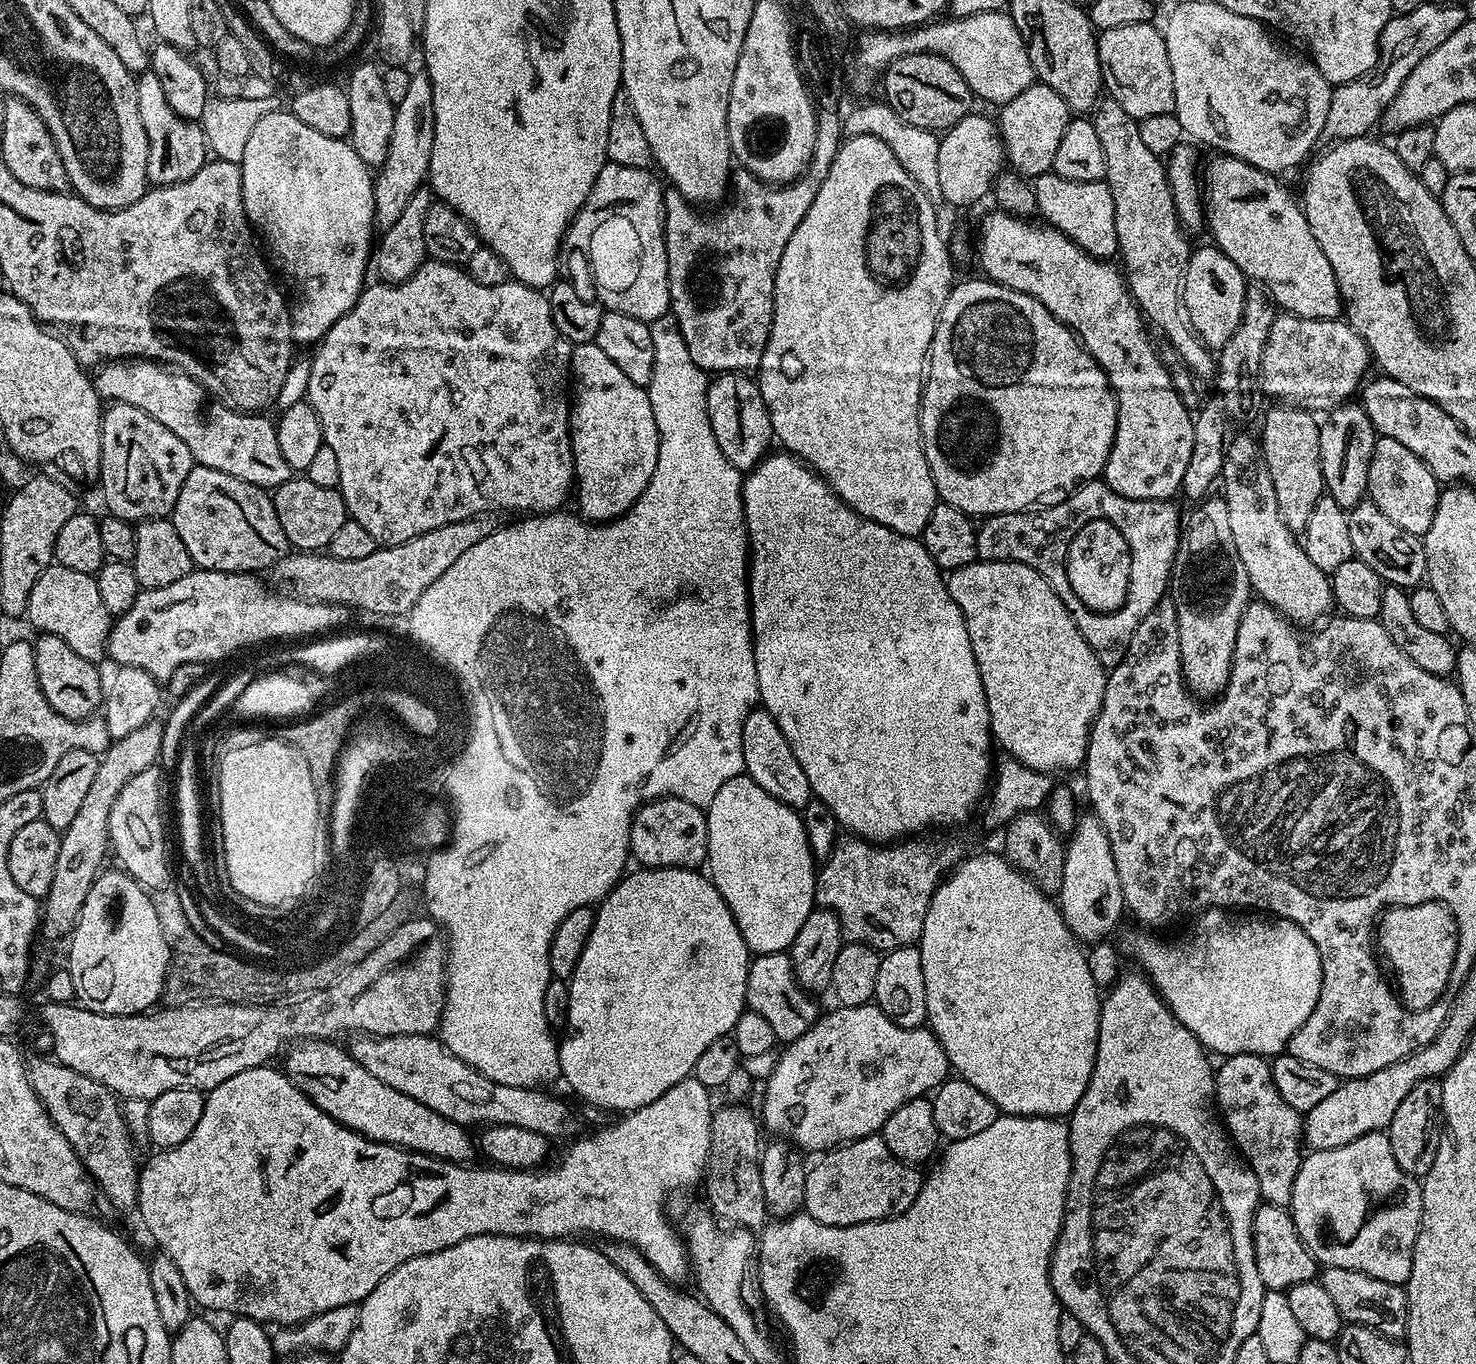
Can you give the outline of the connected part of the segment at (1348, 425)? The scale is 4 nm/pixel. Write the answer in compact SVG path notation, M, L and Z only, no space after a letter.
M1345 402L1337 404L1323 417L1320 424L1320 461L1322 462L1322 478L1324 479L1324 490L1327 495L1338 502L1346 510L1355 506L1359 500L1368 496L1368 475L1370 474L1370 462L1372 451L1376 445L1378 433L1373 426L1367 412L1360 402Z

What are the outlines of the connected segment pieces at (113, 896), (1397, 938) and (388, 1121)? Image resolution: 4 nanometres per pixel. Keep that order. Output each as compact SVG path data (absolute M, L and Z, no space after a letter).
M108 870L101 871L100 875L96 877L96 881L90 886L90 890L86 894L86 902L82 902L82 910L79 918L76 919L76 926L70 933L68 944L68 961L66 967L70 978L74 978L74 990L76 991L75 999L78 1001L81 1008L88 1008L92 1012L98 1014L114 1014L115 1016L138 1016L153 1007L155 1000L159 1001L164 993L166 981L169 979L170 973L168 970L168 962L170 959L170 940L164 937L164 928L160 925L160 916L156 913L156 908L152 905L152 900L148 896L143 884L139 884L134 877L129 876L123 870L117 872L108 872Z
M1438 903L1401 904L1389 908L1375 925L1374 944L1390 972L1392 967L1391 975L1404 1007L1415 1012L1426 1010L1449 991L1448 979L1458 946L1456 919L1449 908Z
M309 1038L297 1040L287 1049L283 1057L284 1075L298 1086L334 1122L354 1130L368 1140L377 1140L379 1144L392 1144L395 1148L405 1148L408 1152L421 1152L439 1160L448 1160L451 1164L468 1164L478 1156L478 1144L463 1124L456 1124L450 1118L422 1106L414 1098L386 1086L366 1066L353 1058L347 1047L339 1048L339 1043L328 1038Z

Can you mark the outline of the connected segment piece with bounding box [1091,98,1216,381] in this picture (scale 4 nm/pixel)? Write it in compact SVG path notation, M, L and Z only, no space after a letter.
M1111 98L1101 99L1091 121L1094 130L1098 130L1098 139L1102 141L1102 151L1106 154L1104 180L1114 198L1118 260L1124 279L1128 281L1128 293L1150 321L1151 327L1156 327L1180 355L1184 363L1181 365L1193 377L1200 379L1201 376L1211 381L1216 375L1216 356L1213 349L1201 342L1184 305L1184 271L1190 255L1189 237L1176 214L1165 161L1150 154L1138 134L1137 120L1130 118L1130 114L1126 114L1126 110L1122 110L1122 106L1118 106L1118 102Z

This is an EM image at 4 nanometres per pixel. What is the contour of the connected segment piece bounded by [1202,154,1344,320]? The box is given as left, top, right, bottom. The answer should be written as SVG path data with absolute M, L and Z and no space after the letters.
M1213 155L1213 160L1202 168L1202 203L1206 217L1206 232L1212 235L1211 243L1242 270L1249 281L1255 282L1272 298L1277 309L1289 316L1318 318L1319 320L1341 319L1344 300L1340 297L1338 278L1334 278L1334 266L1322 254L1318 238L1306 222L1303 207L1279 184L1277 177L1263 172L1233 156Z

